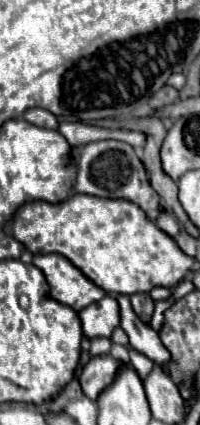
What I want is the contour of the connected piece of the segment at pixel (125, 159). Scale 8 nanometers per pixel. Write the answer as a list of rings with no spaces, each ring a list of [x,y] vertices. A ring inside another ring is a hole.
[[[107,139],[107,141],[95,141],[85,145],[83,149],[73,149],[77,155],[79,163],[79,173],[77,173],[77,185],[75,193],[85,193],[93,197],[111,197],[111,199],[127,199],[135,205],[139,205],[151,221],[159,217],[161,211],[161,201],[159,195],[151,189],[147,173],[139,157],[135,155],[135,149],[123,141]]]

